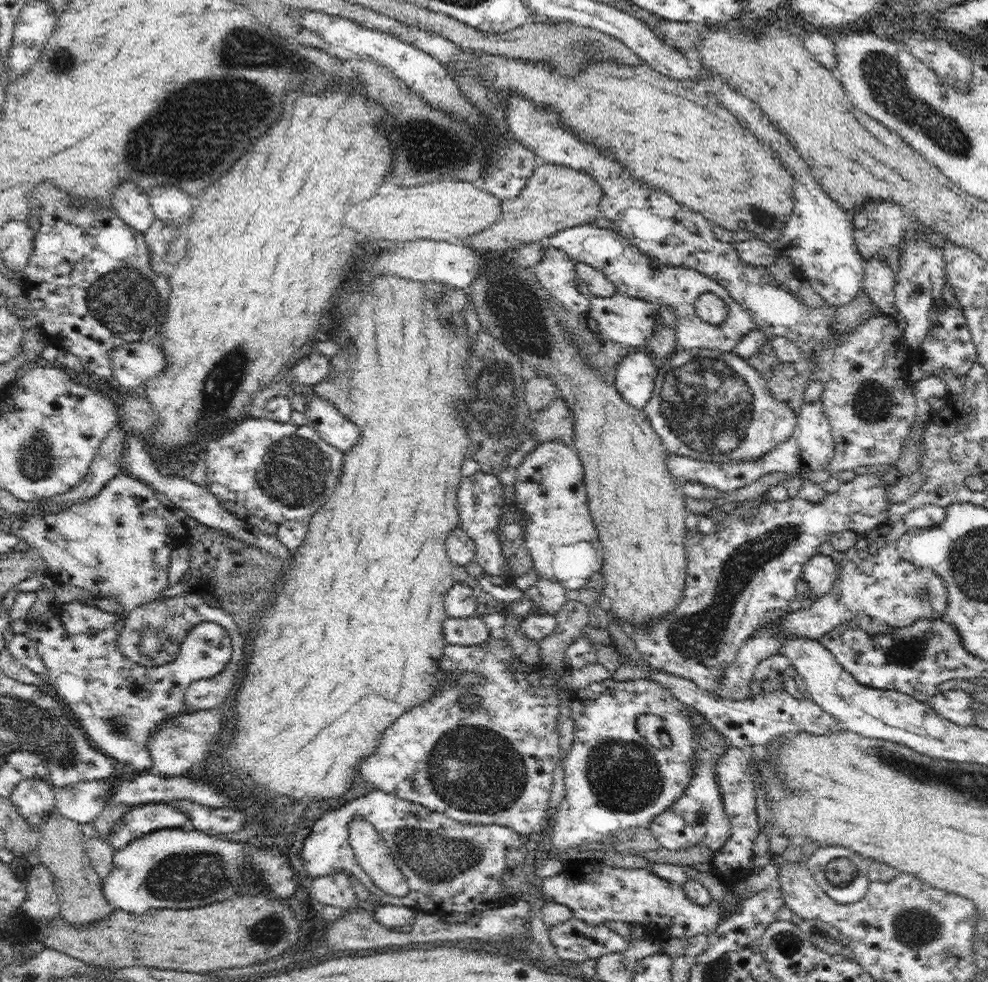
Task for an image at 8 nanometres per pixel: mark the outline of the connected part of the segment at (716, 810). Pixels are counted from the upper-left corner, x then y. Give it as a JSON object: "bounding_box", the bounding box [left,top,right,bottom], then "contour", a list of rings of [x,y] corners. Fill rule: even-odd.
{"bounding_box":[650,708,731,853],"contour":[[[684,708],[692,725],[696,727],[696,750],[694,750],[694,774],[680,798],[676,798],[670,808],[658,814],[650,824],[654,837],[668,850],[688,850],[697,844],[707,846],[713,853],[718,852],[730,839],[731,820],[725,813],[721,790],[715,775],[718,759],[725,753],[730,741],[718,732],[711,723],[706,723],[701,713]]]}

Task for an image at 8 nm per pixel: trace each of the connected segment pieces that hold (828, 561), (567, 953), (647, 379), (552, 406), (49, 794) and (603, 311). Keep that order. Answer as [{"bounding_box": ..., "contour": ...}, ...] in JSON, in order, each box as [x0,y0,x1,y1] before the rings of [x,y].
[{"bounding_box":[802,553,840,598],"contour":[[[817,553],[804,564],[802,580],[808,583],[811,592],[817,598],[824,596],[824,594],[828,594],[828,592],[836,586],[838,578],[840,578],[840,566],[836,564],[836,560],[834,561],[830,556]]]},{"bounding_box":[548,918,627,961],"contour":[[[579,918],[560,922],[548,928],[558,958],[578,961],[597,960],[612,952],[624,953],[627,941],[607,925],[590,926]]]},{"bounding_box":[614,350,658,409],"contour":[[[646,350],[624,356],[617,365],[614,386],[626,403],[643,409],[651,400],[658,365]]]},{"bounding_box":[532,396,574,444],"contour":[[[561,396],[541,410],[533,419],[533,424],[532,434],[538,443],[550,440],[574,444],[574,417]]]},{"bounding_box":[9,777,57,829],"contour":[[[43,777],[26,778],[16,785],[9,798],[21,816],[38,829],[38,824],[56,810],[56,790],[57,787]]]},{"bounding_box":[587,292,658,348],"contour":[[[616,292],[609,297],[599,297],[593,295],[590,297],[589,312],[587,316],[592,316],[599,324],[599,334],[607,340],[614,343],[620,342],[625,346],[634,346],[634,348],[646,348],[654,326],[658,324],[658,309],[645,300],[632,298],[623,293]]]}]

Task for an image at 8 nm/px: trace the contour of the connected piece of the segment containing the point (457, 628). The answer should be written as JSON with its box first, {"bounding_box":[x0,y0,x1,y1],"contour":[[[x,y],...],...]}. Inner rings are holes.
{"bounding_box":[443,615,492,647],"contour":[[[472,615],[470,618],[446,618],[443,623],[445,644],[471,647],[486,643],[492,635],[480,617]]]}

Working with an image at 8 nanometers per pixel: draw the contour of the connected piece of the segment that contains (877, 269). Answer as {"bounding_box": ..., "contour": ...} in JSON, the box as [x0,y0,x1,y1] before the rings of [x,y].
{"bounding_box":[863,257,897,314],"contour":[[[874,257],[867,262],[863,290],[868,293],[868,300],[876,303],[879,313],[894,314],[895,280],[897,274],[890,269],[884,257]]]}

